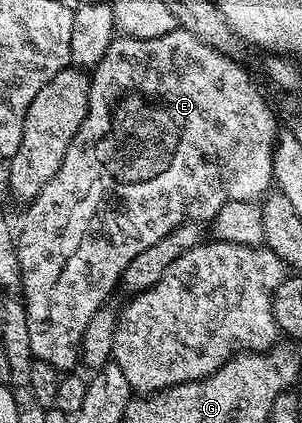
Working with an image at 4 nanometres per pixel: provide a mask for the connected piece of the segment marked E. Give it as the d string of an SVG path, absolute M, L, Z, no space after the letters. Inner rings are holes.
M176 28L165 36L152 38L116 36L109 44L103 59L93 67L85 120L81 128L77 128L65 152L65 160L61 160L61 168L57 168L57 176L53 176L53 180L49 180L49 184L45 184L45 188L41 188L39 195L26 207L27 215L23 218L23 227L17 230L16 254L20 262L21 301L29 320L29 348L34 358L45 360L45 364L53 364L53 368L60 372L74 371L74 366L78 367L81 362L82 337L89 320L108 301L107 296L111 289L120 285L125 268L135 256L140 255L151 244L157 243L157 240L161 240L173 228L188 221L189 215L195 220L214 219L217 211L226 202L252 202L268 189L267 185L272 185L271 156L273 143L277 138L275 114L271 111L270 104L263 99L262 92L255 87L254 80L237 65L239 64L228 55L214 50L197 36Z

